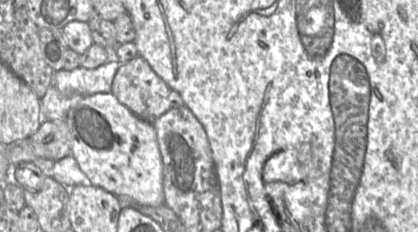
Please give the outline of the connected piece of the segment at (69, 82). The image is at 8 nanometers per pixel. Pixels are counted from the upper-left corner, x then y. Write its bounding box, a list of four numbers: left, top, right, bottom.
[53,59,120,96]

